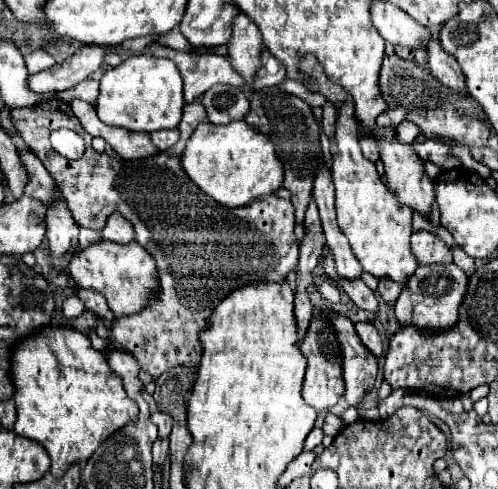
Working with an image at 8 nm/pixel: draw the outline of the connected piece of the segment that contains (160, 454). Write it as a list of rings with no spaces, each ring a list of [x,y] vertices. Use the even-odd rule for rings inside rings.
[[[157,440],[157,442],[153,444],[153,462],[155,462],[161,470],[163,470],[167,452],[169,452],[169,442],[167,442],[167,440]]]

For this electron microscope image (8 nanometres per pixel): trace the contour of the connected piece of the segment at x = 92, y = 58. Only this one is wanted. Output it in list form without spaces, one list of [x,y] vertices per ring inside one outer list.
[[[81,46],[71,58],[55,64],[51,70],[43,70],[39,74],[29,76],[27,86],[37,94],[73,88],[81,80],[89,78],[103,64],[103,56],[107,52],[111,50],[99,46]]]

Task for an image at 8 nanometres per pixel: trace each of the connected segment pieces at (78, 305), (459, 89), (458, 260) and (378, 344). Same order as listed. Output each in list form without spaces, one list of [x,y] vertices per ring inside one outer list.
[[[75,294],[63,300],[61,312],[63,312],[63,318],[65,318],[65,320],[75,320],[77,316],[81,316],[83,310],[85,310],[85,306],[83,306],[83,302],[81,302]]]
[[[431,40],[427,52],[429,52],[429,70],[435,78],[439,78],[441,84],[447,86],[451,92],[469,94],[459,64],[441,48],[439,40]]]
[[[453,248],[453,262],[455,262],[459,268],[463,268],[465,272],[473,272],[475,260],[473,260],[471,256],[463,254],[463,250],[459,250],[459,248]]]
[[[359,322],[359,324],[355,324],[355,330],[357,330],[359,338],[363,340],[363,344],[379,358],[383,354],[383,342],[379,338],[377,328],[373,324],[369,324],[369,322]]]

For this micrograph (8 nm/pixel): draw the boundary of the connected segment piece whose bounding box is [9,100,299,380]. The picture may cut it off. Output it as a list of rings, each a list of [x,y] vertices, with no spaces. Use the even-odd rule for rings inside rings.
[[[53,100],[53,102],[39,102],[39,104],[35,104],[35,106],[31,106],[31,108],[23,108],[23,110],[9,110],[9,114],[11,114],[11,122],[13,122],[13,126],[15,126],[15,130],[21,134],[21,138],[25,140],[25,144],[27,144],[27,148],[31,150],[31,152],[35,152],[37,154],[37,158],[43,162],[43,166],[47,168],[47,172],[51,172],[51,178],[55,180],[55,184],[61,188],[61,192],[63,192],[63,198],[67,200],[67,208],[71,210],[71,216],[75,218],[75,222],[79,224],[80,227],[89,228],[91,230],[101,230],[104,228],[107,218],[109,218],[109,214],[113,214],[113,212],[119,212],[119,214],[123,214],[133,226],[135,226],[135,234],[137,234],[137,242],[149,252],[149,254],[153,254],[153,258],[155,258],[155,262],[157,262],[157,270],[159,270],[159,284],[161,284],[161,298],[157,300],[157,302],[151,302],[145,310],[141,310],[139,314],[133,314],[133,316],[123,316],[123,318],[119,318],[119,320],[113,320],[113,326],[111,326],[111,336],[113,336],[113,328],[115,328],[115,342],[117,344],[121,344],[121,348],[123,350],[127,350],[127,352],[131,352],[135,358],[137,358],[137,362],[141,364],[141,368],[147,371],[155,380],[161,376],[164,370],[169,370],[169,368],[173,368],[173,366],[179,366],[179,364],[183,364],[183,366],[187,366],[187,364],[191,364],[191,368],[195,366],[195,364],[199,364],[199,360],[201,360],[201,342],[199,342],[199,332],[203,332],[207,326],[209,326],[209,316],[211,316],[211,312],[215,310],[215,306],[219,306],[219,302],[223,300],[223,296],[227,296],[227,294],[231,294],[231,290],[237,290],[239,286],[245,286],[247,282],[255,282],[255,280],[283,280],[295,266],[297,266],[297,260],[299,260],[299,246],[297,246],[297,242],[295,242],[295,234],[293,234],[293,224],[295,224],[295,214],[293,214],[293,204],[289,202],[289,200],[283,200],[283,198],[277,198],[275,194],[271,194],[271,196],[265,196],[263,200],[255,200],[255,202],[251,202],[251,204],[247,204],[247,206],[239,206],[239,208],[227,208],[227,206],[221,206],[221,204],[217,204],[215,200],[211,200],[205,192],[201,192],[191,180],[189,180],[189,176],[181,170],[181,152],[183,152],[183,146],[185,146],[185,140],[191,136],[191,132],[197,128],[197,124],[199,122],[203,122],[207,116],[205,116],[205,110],[203,110],[203,104],[197,100],[197,102],[193,102],[193,104],[185,104],[185,108],[183,108],[183,120],[181,120],[181,124],[179,124],[179,132],[181,132],[181,140],[171,148],[171,150],[167,150],[167,152],[159,152],[157,156],[151,156],[151,158],[143,158],[143,160],[121,160],[121,158],[115,158],[115,156],[109,156],[107,152],[103,152],[103,154],[97,154],[93,148],[91,148],[91,136],[81,128],[81,124],[79,124],[79,120],[75,118],[75,114],[71,112],[71,106],[67,104],[67,102],[59,102],[59,100]],[[55,126],[65,126],[65,128],[71,128],[71,130],[75,130],[75,132],[79,132],[83,138],[85,138],[85,144],[87,144],[87,150],[85,150],[85,154],[83,154],[83,158],[79,158],[79,160],[67,160],[67,158],[63,158],[61,154],[57,154],[53,148],[51,148],[51,144],[49,144],[49,134],[55,130]]]

